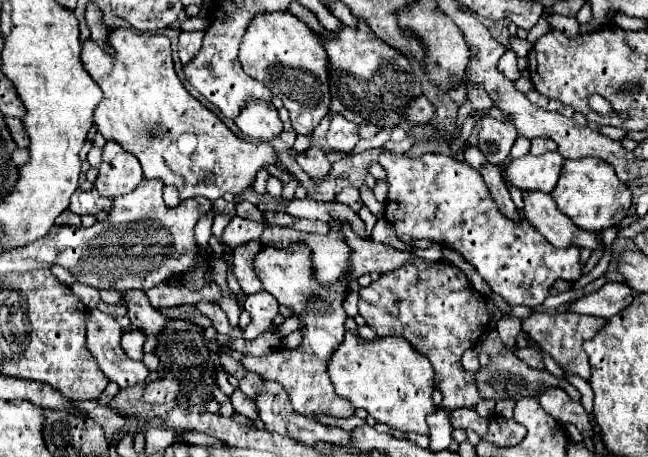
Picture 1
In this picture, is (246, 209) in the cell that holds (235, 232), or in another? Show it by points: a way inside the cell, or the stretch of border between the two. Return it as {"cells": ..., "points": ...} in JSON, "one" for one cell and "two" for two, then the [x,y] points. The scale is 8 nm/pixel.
{"cells":"two","points":[[235,215],[254,220],[258,223],[266,223]]}

